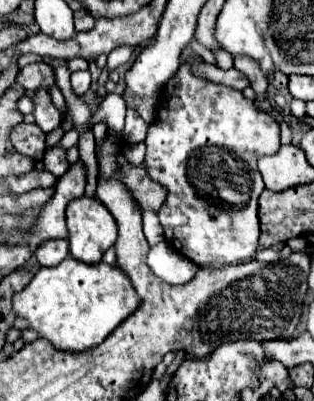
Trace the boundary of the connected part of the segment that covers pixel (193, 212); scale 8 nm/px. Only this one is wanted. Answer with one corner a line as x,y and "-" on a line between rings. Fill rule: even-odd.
181,63
179,71
171,81
167,81
159,97
157,117
149,125
145,145
145,167
149,175
169,189
167,201
159,211
167,243
199,267
221,267
251,259
257,251
259,239
257,203
229,207
227,201
213,201
211,195
199,193
193,183
193,173
189,171
189,155
199,147
217,145
229,149
235,157
241,157
253,171
257,171
259,155
273,155
281,147
279,121
259,109
255,101
247,99
241,91
197,77
191,63

